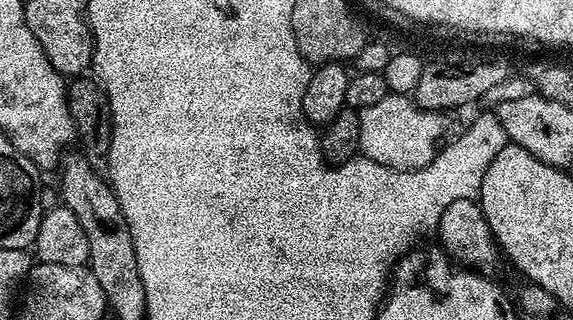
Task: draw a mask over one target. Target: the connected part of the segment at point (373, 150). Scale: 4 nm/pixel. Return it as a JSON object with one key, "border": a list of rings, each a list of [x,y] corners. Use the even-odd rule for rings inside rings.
{"border":[[[390,94],[383,98],[383,102],[375,102],[375,106],[360,109],[359,152],[371,162],[379,162],[379,166],[411,172],[414,168],[427,166],[437,155],[442,143],[443,116],[440,112],[429,112],[421,108],[416,100],[405,96]]]}

